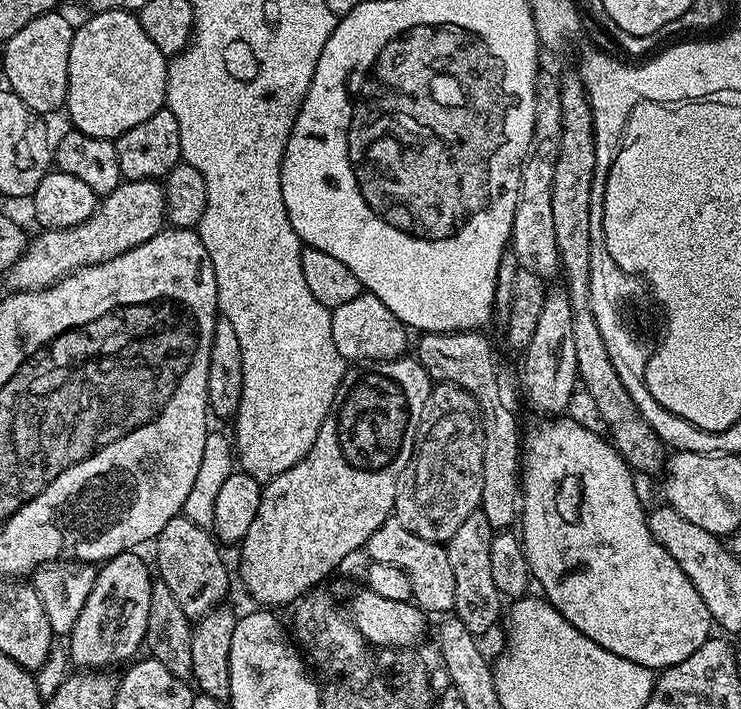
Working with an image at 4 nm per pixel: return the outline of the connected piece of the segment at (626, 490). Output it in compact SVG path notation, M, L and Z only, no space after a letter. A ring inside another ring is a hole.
M544 418L541 424L536 424L532 429L525 431L522 436L522 467L520 470L520 515L518 517L518 535L524 543L524 553L528 563L528 571L531 579L540 583L539 591L543 599L574 626L590 642L598 642L602 650L610 650L610 654L618 654L618 658L626 658L630 662L638 662L638 666L651 668L653 670L663 670L674 666L678 662L686 662L698 646L705 644L713 635L714 625L710 610L706 610L706 602L702 602L702 594L694 590L694 582L686 578L686 574L670 558L670 554L659 542L652 537L652 531L648 529L648 512L644 504L640 501L640 496L636 493L636 480L633 469L628 467L620 456L620 451L612 445L603 435L591 432L584 424L579 424L576 420L560 420L564 418Z

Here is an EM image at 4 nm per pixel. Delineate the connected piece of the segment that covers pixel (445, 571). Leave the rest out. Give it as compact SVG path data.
M391 516L370 536L364 548L372 562L395 564L405 571L411 597L427 615L444 616L454 610L455 575L447 547L443 543L411 534L395 516Z

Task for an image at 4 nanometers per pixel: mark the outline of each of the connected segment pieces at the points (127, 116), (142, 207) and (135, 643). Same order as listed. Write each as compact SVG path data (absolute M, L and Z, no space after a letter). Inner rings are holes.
M110 10L109 12L96 12L85 22L84 25L77 27L72 34L70 42L70 62L68 63L68 103L66 105L66 113L72 119L71 127L77 132L86 134L90 138L102 138L103 140L115 141L116 137L126 134L126 130L138 126L138 122L146 122L146 118L150 118L150 114L154 114L158 109L165 107L166 104L166 78L168 77L168 60L162 54L162 50L158 50L158 46L154 46L154 42L150 42L150 38L146 35L146 30L142 30L140 18L136 12L126 12L124 10Z
M124 180L111 192L97 203L94 214L86 218L76 228L50 228L41 231L41 236L31 237L28 249L10 266L6 273L9 289L12 292L37 292L43 288L49 288L51 284L57 284L62 278L76 272L79 268L89 268L92 264L101 264L107 260L113 260L118 254L126 254L126 250L134 250L134 246L142 246L154 234L162 231L166 224L166 197L163 187L154 180Z
M135 551L123 552L99 565L94 586L86 598L86 606L82 606L82 614L78 614L78 622L74 622L74 630L66 640L66 651L77 669L102 670L111 667L110 664L120 664L128 659L131 661L137 655L135 652L141 651L146 634L146 618L150 618L150 594L154 576L150 568L148 573L143 558L136 555L140 554Z

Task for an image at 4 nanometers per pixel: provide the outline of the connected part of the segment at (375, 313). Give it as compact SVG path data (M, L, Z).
M361 291L358 298L331 309L334 346L346 362L398 360L408 348L409 329L373 292Z

